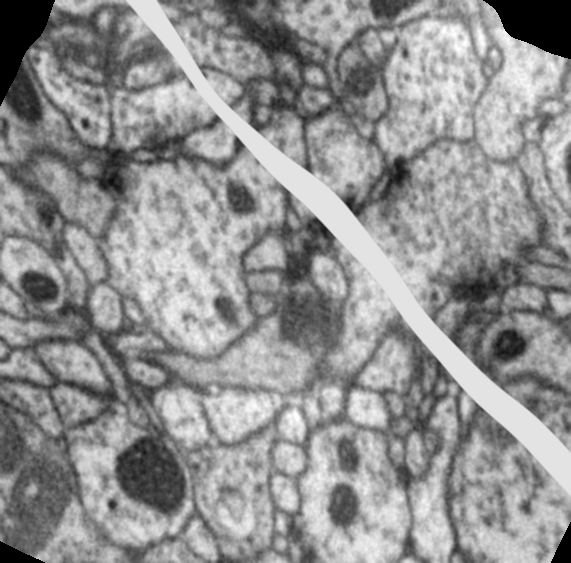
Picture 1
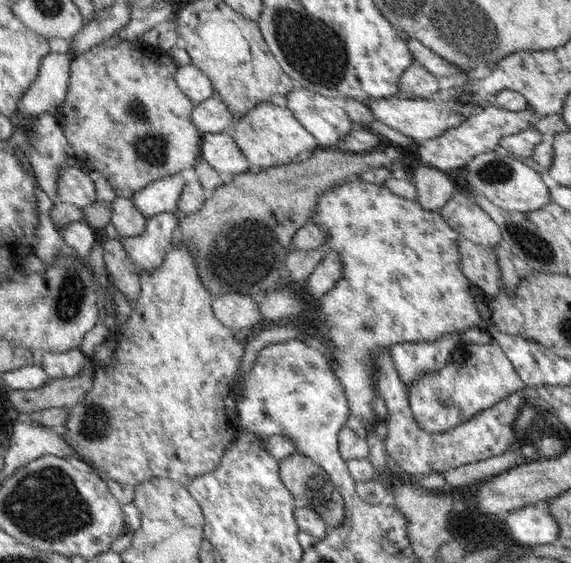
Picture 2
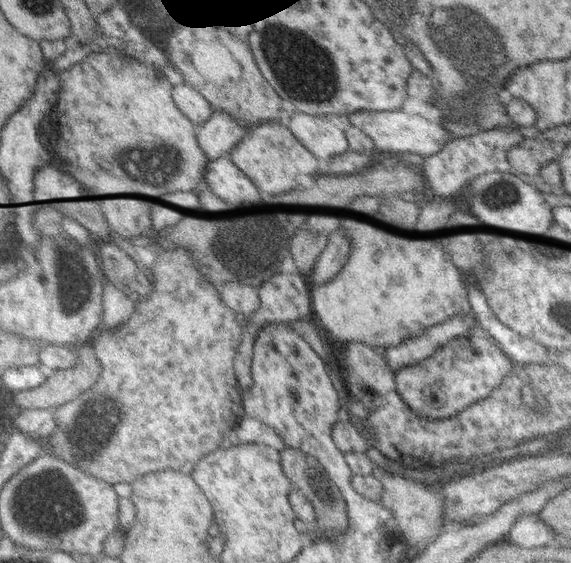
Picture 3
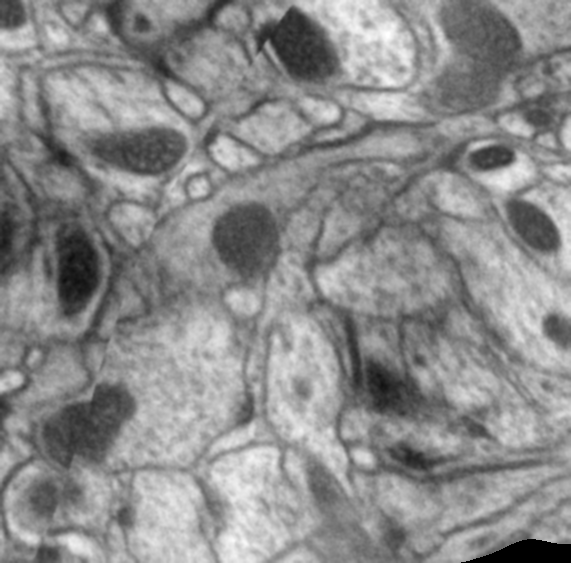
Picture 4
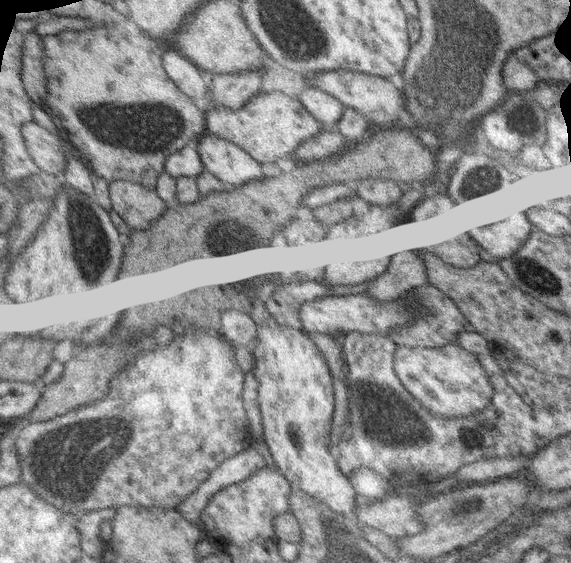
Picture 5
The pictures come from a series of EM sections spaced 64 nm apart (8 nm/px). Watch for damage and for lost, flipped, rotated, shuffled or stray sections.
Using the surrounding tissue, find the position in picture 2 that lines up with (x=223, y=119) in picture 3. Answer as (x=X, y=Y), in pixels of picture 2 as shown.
(x=225, y=93)

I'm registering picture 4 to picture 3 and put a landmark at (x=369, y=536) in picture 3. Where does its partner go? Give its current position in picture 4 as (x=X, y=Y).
(x=371, y=535)

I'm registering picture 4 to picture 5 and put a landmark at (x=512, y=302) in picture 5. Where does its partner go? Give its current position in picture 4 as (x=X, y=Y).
(x=510, y=266)

